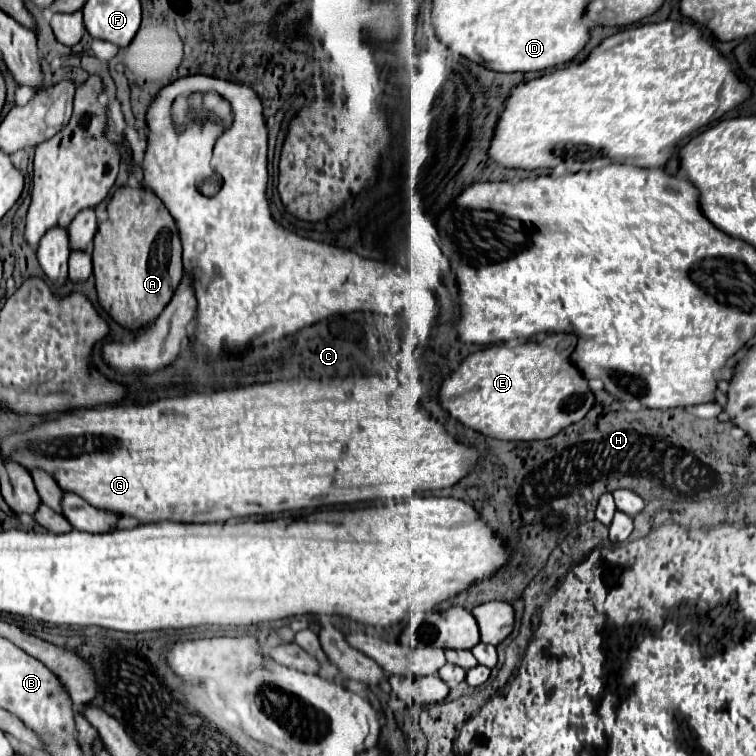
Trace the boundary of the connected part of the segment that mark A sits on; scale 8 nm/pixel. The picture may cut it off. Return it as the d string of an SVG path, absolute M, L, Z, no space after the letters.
M139 187L117 189L107 205L107 221L99 223L93 245L93 277L99 305L111 319L127 329L149 327L173 299L181 283L181 243L173 217L165 205L149 191Z

